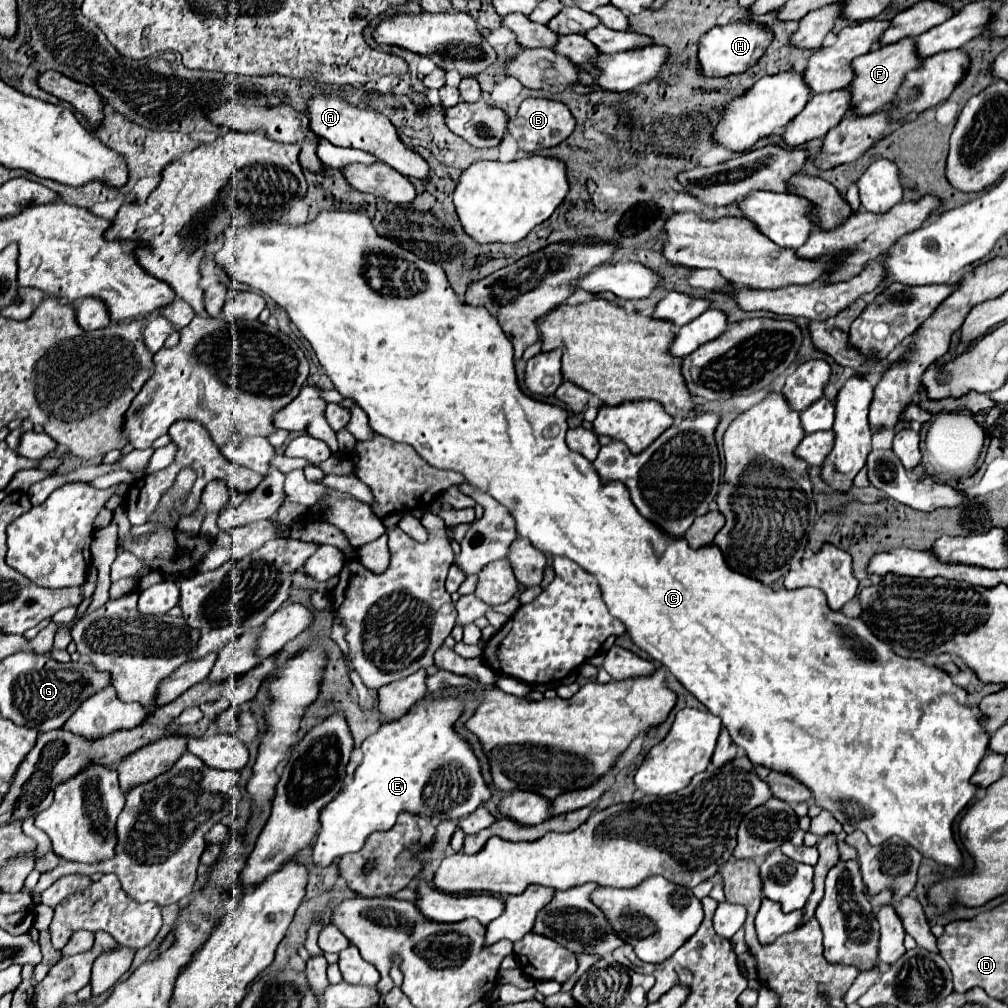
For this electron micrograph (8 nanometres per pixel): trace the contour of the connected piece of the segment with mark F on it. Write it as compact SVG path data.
M903 38L891 46L881 46L879 50L873 50L853 60L851 64L853 80L849 82L849 88L851 88L851 112L855 116L875 114L877 110L883 110L885 104L891 102L891 98L895 98L897 88L903 82L903 74L915 70L915 66L921 66L923 58L919 58L913 52L915 52L915 40Z

